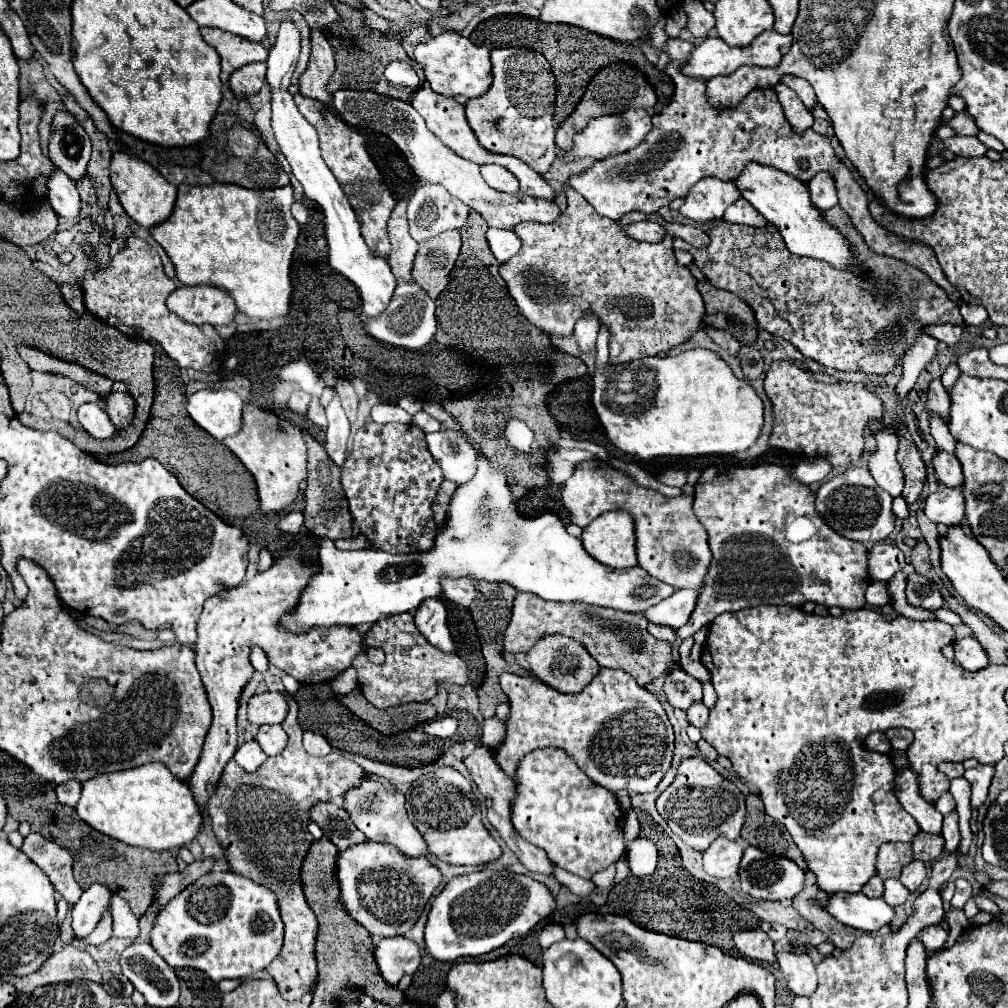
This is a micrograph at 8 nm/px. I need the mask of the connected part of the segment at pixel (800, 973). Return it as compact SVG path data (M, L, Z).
M778 952L778 964L786 976L788 988L798 996L810 996L816 992L816 968L808 954Z

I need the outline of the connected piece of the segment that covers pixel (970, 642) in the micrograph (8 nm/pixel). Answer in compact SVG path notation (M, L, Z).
M962 638L962 640L954 642L954 652L956 652L956 662L962 664L970 672L976 672L976 670L988 666L986 652L976 638Z

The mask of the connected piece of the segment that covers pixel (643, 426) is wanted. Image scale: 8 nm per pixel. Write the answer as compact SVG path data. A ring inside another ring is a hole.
M600 330L596 344L596 370L594 370L592 402L596 414L610 438L610 442L638 456L652 460L656 456L706 456L706 454L736 454L750 448L764 426L764 404L756 390L744 378L736 378L732 368L712 350L694 348L676 356L648 356L618 366L608 366L606 330ZM630 378L630 394L626 396L624 380Z

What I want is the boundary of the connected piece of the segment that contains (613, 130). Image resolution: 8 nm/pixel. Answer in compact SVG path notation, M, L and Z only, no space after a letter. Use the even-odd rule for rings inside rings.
M626 110L622 114L612 114L612 116L600 116L590 120L590 124L574 136L574 150L570 152L562 152L562 156L566 160L574 160L576 156L588 156L592 160L602 160L620 152L626 152L634 146L640 144L640 140L652 130L652 122L650 122L650 114L646 110Z

